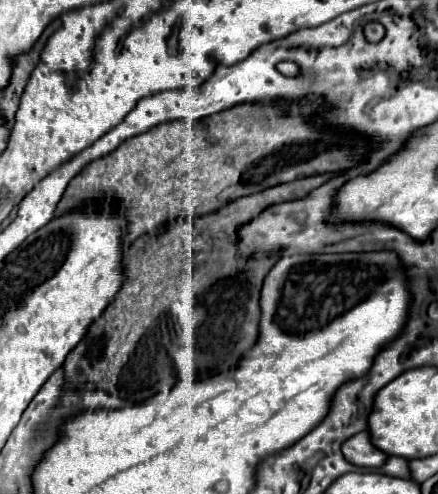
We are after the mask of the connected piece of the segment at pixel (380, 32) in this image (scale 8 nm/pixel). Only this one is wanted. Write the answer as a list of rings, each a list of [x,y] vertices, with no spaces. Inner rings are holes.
[[[369,22],[369,24],[363,28],[363,32],[365,32],[367,42],[379,42],[379,40],[385,36],[385,28],[383,28],[383,24],[379,24],[379,22]]]

